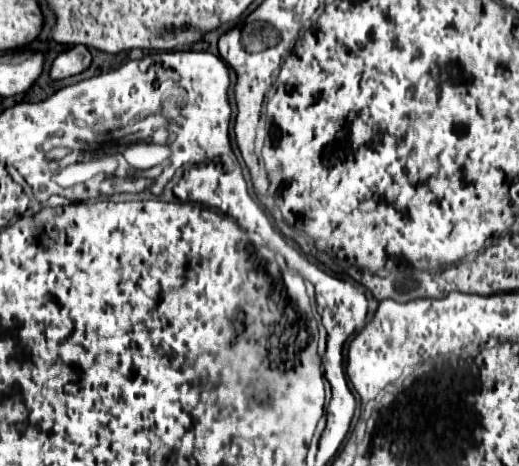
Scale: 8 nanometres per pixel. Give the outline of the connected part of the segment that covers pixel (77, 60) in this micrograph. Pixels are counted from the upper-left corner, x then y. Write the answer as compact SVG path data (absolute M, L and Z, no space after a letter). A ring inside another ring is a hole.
M75 45L55 57L55 61L51 63L51 69L49 69L49 77L51 79L65 79L65 77L85 71L89 65L91 65L89 49Z

